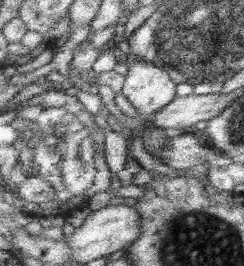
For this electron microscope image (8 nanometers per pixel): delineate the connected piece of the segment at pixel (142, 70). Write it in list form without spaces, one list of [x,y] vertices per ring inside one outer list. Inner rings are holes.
[[[131,57],[127,65],[129,71],[122,93],[148,123],[176,99],[177,83],[170,72],[144,58]]]

